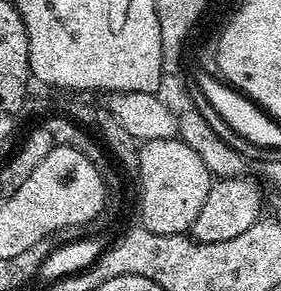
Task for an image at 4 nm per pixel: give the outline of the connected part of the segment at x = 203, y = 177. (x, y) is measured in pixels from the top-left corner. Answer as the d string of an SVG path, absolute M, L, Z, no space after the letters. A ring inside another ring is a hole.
M178 136L149 140L142 143L138 151L141 225L158 234L187 234L193 220L197 220L197 212L201 212L201 204L205 204L205 196L209 196L213 181L209 168L205 168L205 160L201 160L199 153L186 146Z

